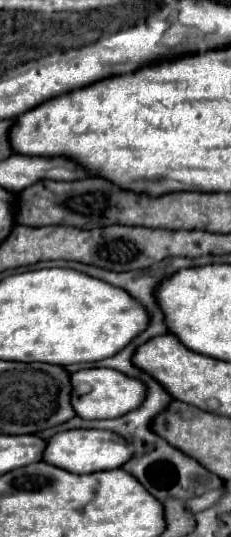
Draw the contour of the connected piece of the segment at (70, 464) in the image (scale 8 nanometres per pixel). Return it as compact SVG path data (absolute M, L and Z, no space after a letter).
M67 430L57 432L47 440L47 446L43 450L43 462L55 464L57 468L75 472L75 474L87 474L87 472L99 472L99 470L113 470L123 464L131 456L131 448L127 448L125 440L119 440L113 432L107 430Z

